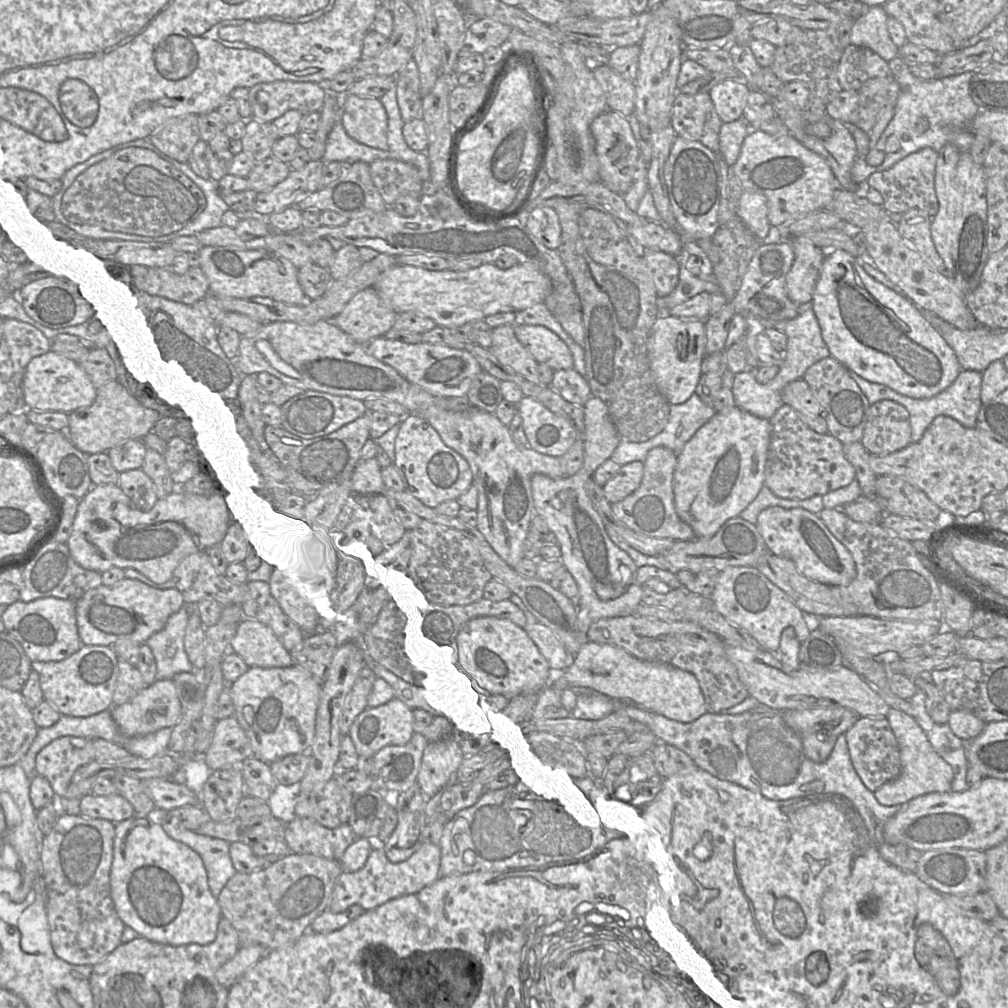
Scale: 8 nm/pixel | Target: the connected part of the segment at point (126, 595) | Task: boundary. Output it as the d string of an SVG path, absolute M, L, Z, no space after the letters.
M124 578L111 585L101 584L75 600L78 634L86 645L112 646L122 639L146 643L149 637L163 629L172 614L188 603L188 595L176 588L156 588L133 578Z

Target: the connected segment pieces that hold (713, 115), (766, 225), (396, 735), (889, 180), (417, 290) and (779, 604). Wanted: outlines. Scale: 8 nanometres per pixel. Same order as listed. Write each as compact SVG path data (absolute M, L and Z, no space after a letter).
M708 92L695 95L678 93L671 117L671 127L678 136L700 142L718 154L722 124Z
M743 190L736 205L736 216L759 240L764 240L771 229L767 199L764 195Z
M399 698L376 707L368 707L356 717L349 734L359 755L375 754L388 745L403 745L414 734L414 709Z
M923 148L903 158L888 170L872 173L865 184L880 192L883 197L882 207L886 212L904 214L910 209L919 209L933 218L939 209L934 186L937 158L936 151Z
M482 263L466 271L431 271L396 264L381 275L373 287L382 302L396 314L415 312L431 319L436 326L455 328L497 313L518 312L544 303L551 282L531 263L517 263L508 269Z
M727 567L719 572L714 590L710 596L717 611L729 622L745 630L763 650L776 652L781 645L781 636L785 629L793 628L797 640L805 641L811 630L806 615L757 568Z

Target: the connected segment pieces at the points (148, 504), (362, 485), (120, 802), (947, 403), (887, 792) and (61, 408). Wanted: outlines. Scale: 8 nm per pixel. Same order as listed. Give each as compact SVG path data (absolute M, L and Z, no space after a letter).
M141 468L121 472L117 486L128 496L134 508L142 511L150 510L159 499L154 482Z
M375 458L359 461L351 476L351 495L383 494L381 468Z
M87 794L80 799L80 814L84 817L118 823L133 817L136 813L133 805L118 794L108 796Z
M962 369L956 380L949 387L935 396L922 399L908 397L883 384L869 382L851 370L849 370L849 374L867 397L870 404L881 400L892 400L907 409L911 426L911 443L919 441L932 421L940 415L951 417L967 428L976 427L977 414L982 406L980 399L981 372Z
M891 708L886 715L886 719L899 745L902 770L896 779L885 783L874 791L877 801L884 806L895 806L908 803L914 798L925 794L951 791L951 785L954 779L953 769L933 749L927 735L915 718L902 711Z
M53 350L29 362L24 372L22 388L27 408L40 411L70 413L92 405L97 395L97 387L81 365Z

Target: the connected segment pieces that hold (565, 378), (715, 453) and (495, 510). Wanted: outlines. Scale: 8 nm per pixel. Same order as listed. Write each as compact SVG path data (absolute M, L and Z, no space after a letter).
M575 369L554 371L549 387L566 401L583 406L591 397L588 382Z
M737 405L725 407L716 411L677 454L673 476L674 507L679 518L692 528L696 538L713 536L727 520L739 517L757 497L764 486L770 433L770 420L754 416Z
M472 406L458 411L429 407L418 415L435 429L446 447L467 461L473 476L472 485L478 493L476 528L498 559L508 568L514 569L523 558L523 544L531 521L537 515L531 478L534 474L542 474L552 479L566 477L561 457L517 446L508 427L494 413Z

